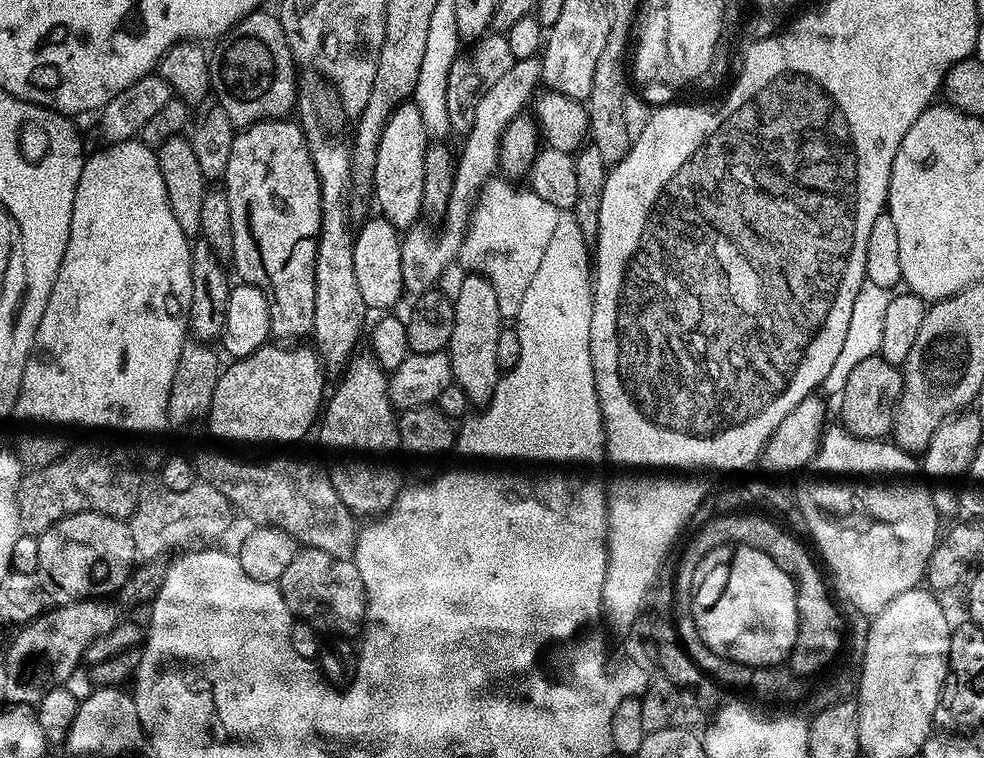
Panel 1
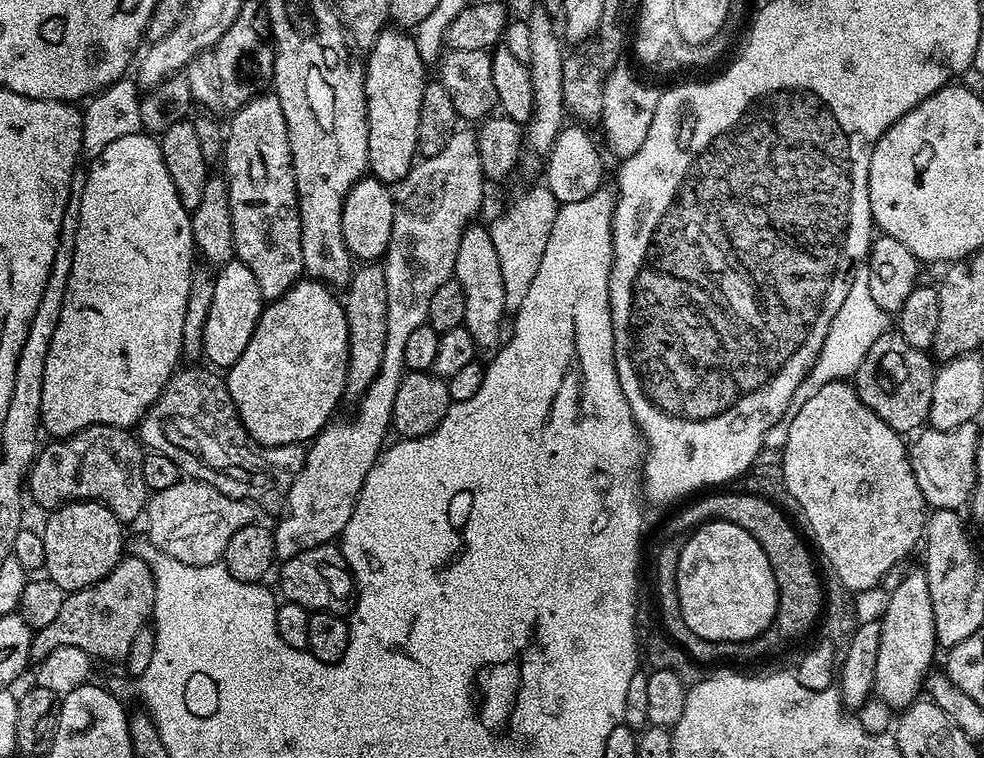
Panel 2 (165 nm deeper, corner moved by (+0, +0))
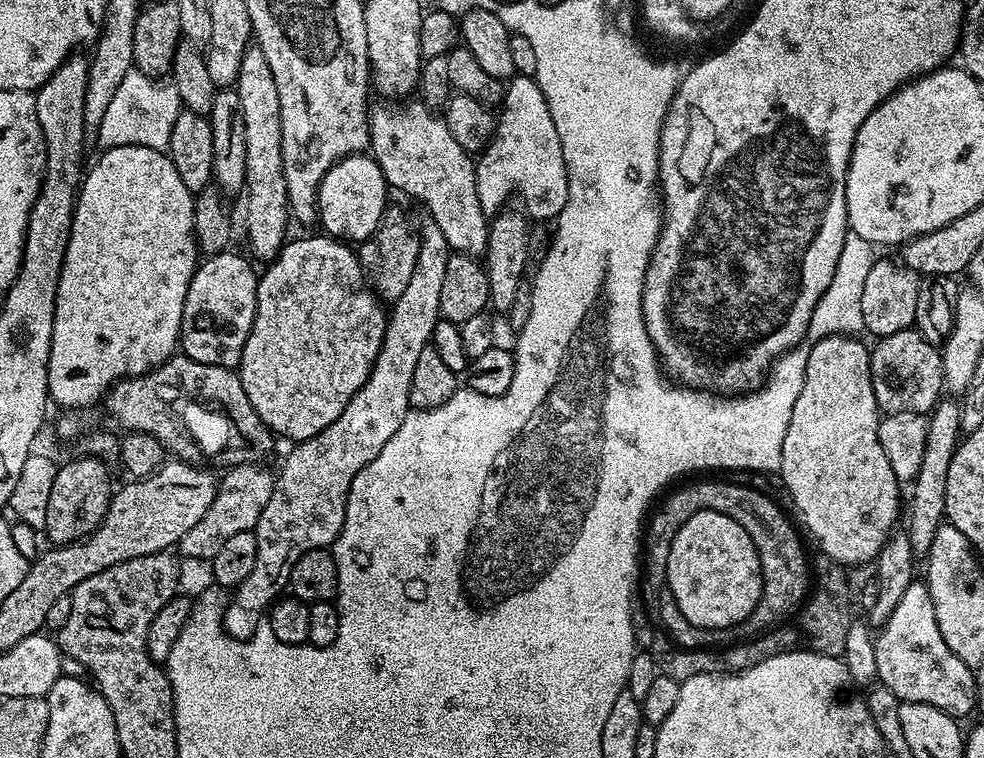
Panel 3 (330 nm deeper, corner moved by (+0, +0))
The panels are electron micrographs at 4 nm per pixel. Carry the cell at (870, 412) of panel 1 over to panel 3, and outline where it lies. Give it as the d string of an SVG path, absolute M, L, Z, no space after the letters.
M915 327L898 330L898 334L881 336L871 345L872 385L881 413L928 414L945 391L944 358L937 345L926 342Z

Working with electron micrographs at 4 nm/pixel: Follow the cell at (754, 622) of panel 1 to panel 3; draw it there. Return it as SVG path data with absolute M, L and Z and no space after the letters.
M702 510L682 522L678 534L674 534L672 545L668 551L667 591L671 592L678 610L686 614L686 622L699 628L719 630L741 624L758 606L758 598L762 594L762 574L758 562L758 550L754 550L754 542L750 542L750 534L734 522L734 518L726 518L726 514L718 514L718 510Z

